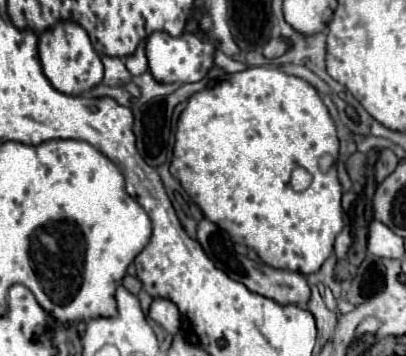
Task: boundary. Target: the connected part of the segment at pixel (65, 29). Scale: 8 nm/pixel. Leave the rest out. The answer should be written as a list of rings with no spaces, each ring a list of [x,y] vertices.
[[[59,22],[39,34],[39,58],[47,80],[63,94],[81,94],[103,80],[103,64],[99,54],[91,48],[89,36],[75,22]]]

